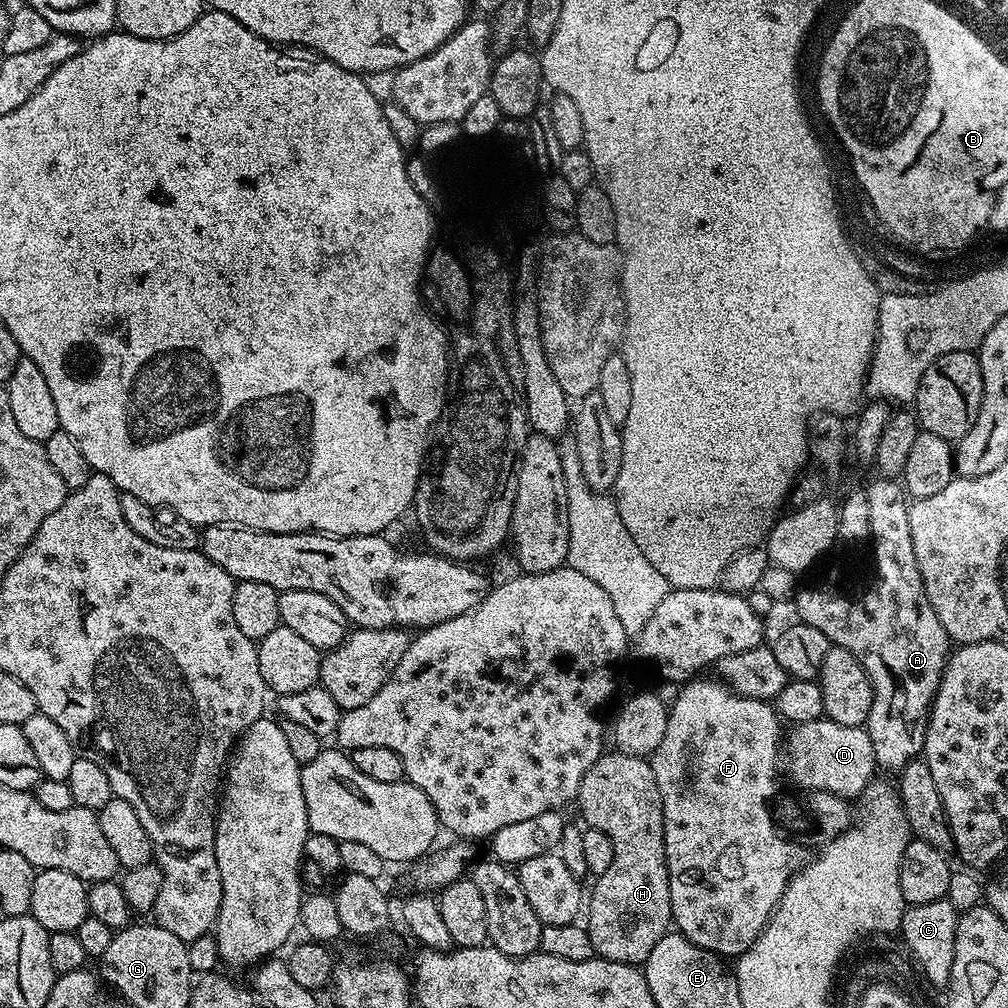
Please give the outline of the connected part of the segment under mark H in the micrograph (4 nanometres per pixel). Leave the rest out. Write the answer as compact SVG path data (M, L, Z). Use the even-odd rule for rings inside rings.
M615 750L605 751L598 762L586 770L575 803L580 804L580 816L585 820L583 823L594 830L602 830L602 834L612 839L614 846L614 862L610 862L610 870L595 877L592 896L590 892L586 900L586 927L590 942L601 960L643 965L650 950L654 950L658 943L658 938L665 936L673 927L670 878L668 867L664 865L662 794L658 794L658 782L654 778L651 763L642 756L631 756Z

